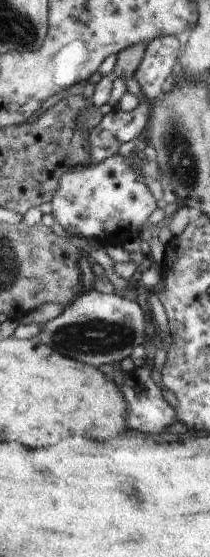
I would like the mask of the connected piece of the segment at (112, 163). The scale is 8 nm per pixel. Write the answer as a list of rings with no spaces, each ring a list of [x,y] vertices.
[[[120,154],[99,164],[74,165],[62,172],[51,204],[54,220],[63,227],[68,237],[83,237],[113,245],[121,245],[139,237],[141,226],[157,209],[148,181],[139,176],[134,166],[128,165]]]

